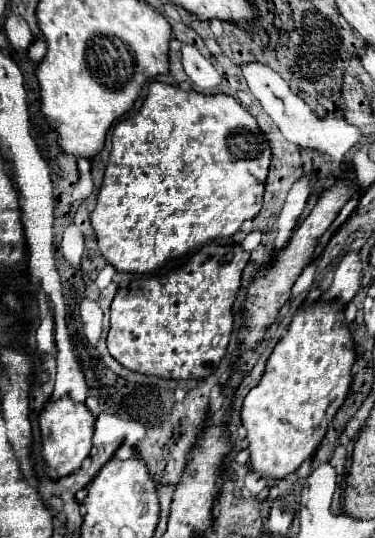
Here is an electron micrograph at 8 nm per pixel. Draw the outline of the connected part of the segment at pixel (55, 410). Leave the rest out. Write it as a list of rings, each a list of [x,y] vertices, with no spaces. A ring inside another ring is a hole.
[[[66,397],[48,403],[40,413],[40,437],[42,437],[40,455],[44,463],[56,469],[60,475],[72,475],[82,467],[82,461],[88,457],[92,449],[92,433],[94,433],[94,417],[90,415],[84,403],[74,403]]]

